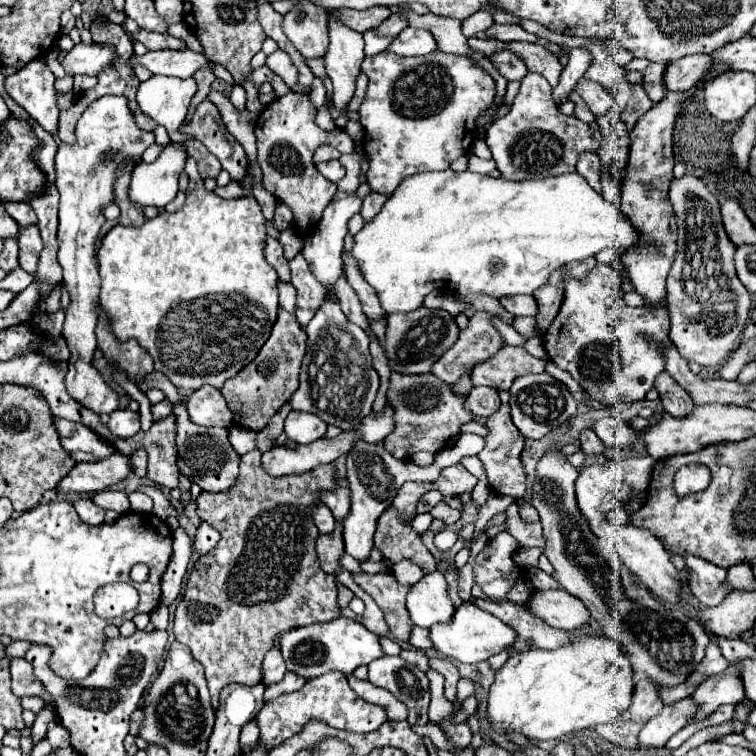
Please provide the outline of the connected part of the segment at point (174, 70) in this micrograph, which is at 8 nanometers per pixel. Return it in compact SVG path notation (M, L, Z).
M176 49L176 51L148 51L146 55L130 57L130 65L144 65L154 75L172 75L180 79L192 77L200 67L208 63L208 59L202 53L196 53L192 49Z

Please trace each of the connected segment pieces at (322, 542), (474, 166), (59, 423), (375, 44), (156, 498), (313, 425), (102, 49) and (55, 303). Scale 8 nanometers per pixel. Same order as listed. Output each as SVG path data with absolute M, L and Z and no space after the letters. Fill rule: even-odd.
M336 521L336 527L332 533L318 535L316 553L318 553L318 563L322 565L322 571L334 573L340 567L340 557L344 553L344 539L342 539L342 523L340 521Z
M472 155L472 157L470 157L468 169L470 169L470 171L476 171L476 173L490 173L490 171L496 169L496 163L494 163L492 159L486 161L486 159L480 159L480 157Z
M56 419L56 427L66 451L86 451L96 455L98 459L114 455L114 445L108 439L98 437L92 429L86 429L82 423L72 423L66 419Z
M392 15L380 27L376 27L372 31L366 31L364 33L366 55L378 55L378 53L386 51L388 45L394 41L394 37L398 37L398 33L406 27L408 27L408 19L404 15Z
M155 486L139 488L138 491L147 494L153 500L152 513L157 517L160 517L160 519L166 520L170 516L177 517L179 515L159 488Z
M290 411L286 417L286 435L294 443L312 443L322 439L326 433L326 423L312 413Z
M78 43L72 47L72 51L66 53L60 63L66 75L98 75L106 65L110 65L114 57L116 53L110 45Z
M54 287L46 299L46 311L48 313L56 313L60 311L62 305L60 305L60 287Z

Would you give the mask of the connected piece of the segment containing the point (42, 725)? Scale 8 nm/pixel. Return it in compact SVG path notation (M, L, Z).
M44 707L44 711L36 717L34 721L34 727L32 727L32 745L40 743L44 737L46 737L46 729L48 729L48 723L54 719L54 711L50 707Z

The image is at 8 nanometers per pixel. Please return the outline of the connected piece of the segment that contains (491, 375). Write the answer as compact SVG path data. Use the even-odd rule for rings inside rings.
M502 345L494 357L476 365L472 371L472 385L490 385L494 389L510 389L516 377L526 373L542 373L546 361L532 357L524 347Z

